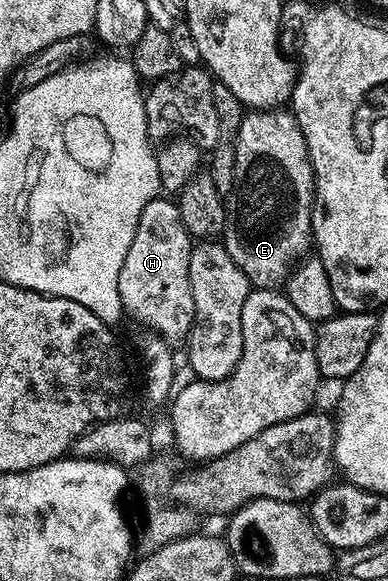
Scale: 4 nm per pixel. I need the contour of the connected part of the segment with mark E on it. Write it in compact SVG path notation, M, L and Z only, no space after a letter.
M251 110L246 113L239 127L239 133L235 139L235 177L230 192L225 196L227 209L227 223L223 226L221 242L227 247L229 258L237 262L237 266L245 274L247 281L256 289L278 289L291 275L293 269L308 255L313 244L311 234L311 205L315 194L315 171L311 169L311 159L307 153L307 143L301 134L301 126L295 121L295 117L287 110Z

